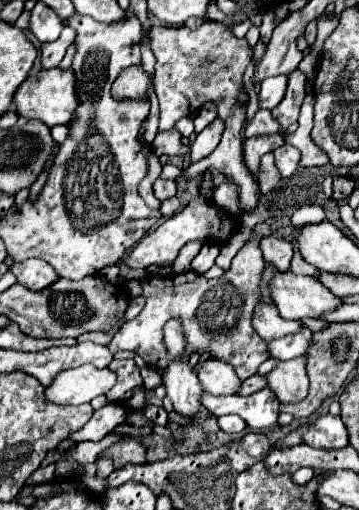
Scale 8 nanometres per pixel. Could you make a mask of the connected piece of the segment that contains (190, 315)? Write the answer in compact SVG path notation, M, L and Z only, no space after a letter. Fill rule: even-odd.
M251 238L233 258L231 262L231 268L225 272L225 276L221 278L205 278L203 274L195 274L195 272L183 272L183 274L169 274L165 278L161 276L145 276L141 278L143 282L143 294L147 298L147 304L145 308L141 310L141 314L129 322L125 322L113 336L111 344L109 344L109 350L115 354L119 350L129 350L129 352L135 352L139 354L149 366L153 368L167 368L169 364L169 352L165 348L165 342L163 342L163 328L167 324L167 320L171 318L179 318L183 322L183 330L185 330L185 340L187 340L187 346L185 346L185 354L187 358L197 352L197 354L209 354L211 358L215 360L223 360L227 364L231 364L239 378L241 380L247 380L249 376L257 374L259 366L271 358L269 350L267 350L267 344L263 338L257 336L257 332L253 330L251 326L251 318L253 318L253 312L259 304L263 304L263 296L261 296L261 280L263 280L263 270L265 270L265 262L263 262L263 256L261 256L261 250L259 250L259 238Z

